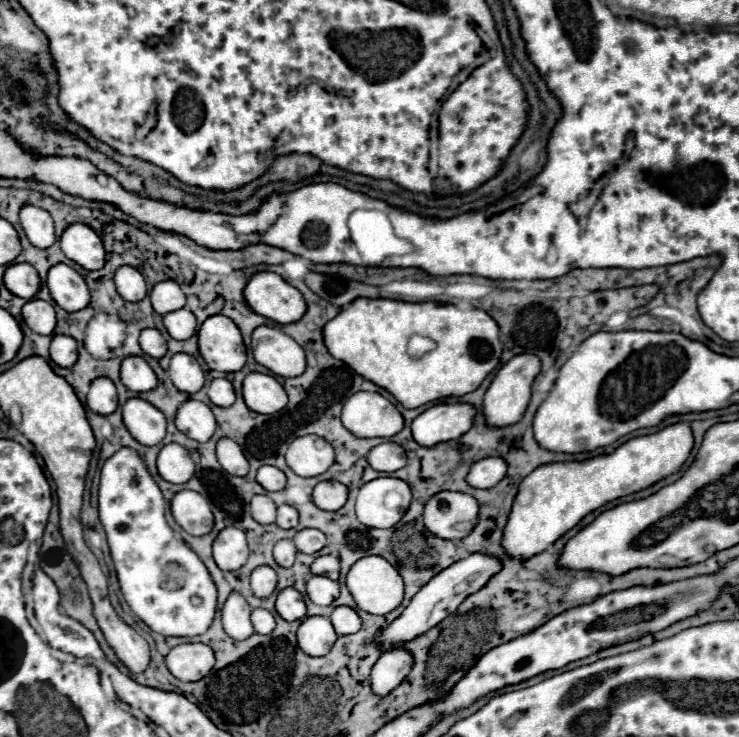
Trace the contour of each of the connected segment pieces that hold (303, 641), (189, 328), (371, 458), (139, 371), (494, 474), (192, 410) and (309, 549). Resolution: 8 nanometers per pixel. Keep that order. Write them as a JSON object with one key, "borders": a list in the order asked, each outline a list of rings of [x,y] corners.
{"borders":[[[[308,616],[298,628],[298,646],[308,656],[324,656],[336,642],[332,622],[324,616]]],[[[188,308],[174,310],[164,316],[164,326],[174,340],[188,340],[196,334],[196,318]]],[[[382,442],[382,444],[374,446],[368,452],[366,460],[378,472],[396,472],[402,466],[406,466],[404,448],[398,446],[398,444],[394,444],[394,442]]],[[[130,356],[122,360],[122,382],[128,390],[134,392],[148,392],[158,386],[154,370],[148,366],[148,362],[140,356]]],[[[484,458],[470,466],[466,482],[474,488],[492,488],[506,476],[506,462],[502,458]]],[[[188,400],[176,412],[176,428],[196,442],[208,442],[216,430],[216,420],[206,404]]],[[[306,528],[306,530],[296,532],[294,546],[304,554],[314,554],[314,552],[318,552],[318,550],[322,550],[326,546],[326,536],[320,530]]]]}

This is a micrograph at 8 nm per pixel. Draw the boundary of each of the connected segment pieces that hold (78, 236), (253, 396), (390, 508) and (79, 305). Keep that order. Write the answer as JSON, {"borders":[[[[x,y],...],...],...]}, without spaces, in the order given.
{"borders":[[[[72,224],[60,236],[60,248],[84,270],[100,270],[104,266],[104,246],[100,236],[86,224]]],[[[250,372],[244,378],[244,402],[252,412],[274,414],[288,404],[288,396],[274,376]]],[[[384,476],[366,482],[356,498],[356,516],[368,528],[392,528],[410,506],[410,486]]],[[[66,264],[52,266],[46,284],[54,302],[66,312],[78,312],[90,304],[90,290],[84,278]]]]}

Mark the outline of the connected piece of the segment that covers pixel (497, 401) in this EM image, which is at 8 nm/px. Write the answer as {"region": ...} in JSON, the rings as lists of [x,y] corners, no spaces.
{"region":[[[518,354],[498,370],[496,378],[492,380],[490,388],[486,390],[484,404],[482,404],[482,412],[484,412],[488,426],[512,426],[512,424],[520,422],[520,418],[528,406],[528,400],[530,400],[530,386],[534,382],[534,378],[538,376],[540,366],[542,364],[534,354]]]}

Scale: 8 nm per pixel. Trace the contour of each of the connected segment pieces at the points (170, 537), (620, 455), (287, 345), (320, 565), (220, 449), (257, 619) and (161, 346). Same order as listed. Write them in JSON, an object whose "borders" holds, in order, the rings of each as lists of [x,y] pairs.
{"borders":[[[[122,448],[104,462],[98,510],[130,610],[162,636],[204,634],[216,614],[216,586],[202,560],[174,536],[164,518],[162,492],[132,448]]],[[[678,422],[656,434],[632,438],[608,456],[596,456],[584,462],[556,462],[536,468],[528,474],[528,478],[524,478],[524,482],[520,482],[512,512],[508,516],[508,526],[504,526],[504,538],[500,544],[504,546],[506,556],[516,562],[524,562],[534,554],[544,552],[586,514],[678,472],[692,446],[694,438],[690,426]]],[[[260,326],[252,334],[252,352],[258,364],[282,378],[300,376],[306,370],[304,350],[282,330]]],[[[320,556],[312,562],[310,574],[314,576],[328,576],[330,580],[338,580],[340,574],[340,560],[334,556]]],[[[222,438],[216,446],[216,454],[218,454],[218,462],[220,466],[232,474],[232,476],[244,476],[248,474],[248,460],[242,452],[242,448],[230,440],[230,438]]],[[[264,608],[252,610],[252,624],[254,624],[254,630],[258,634],[270,634],[274,630],[274,626],[276,626],[274,616]]],[[[156,328],[142,330],[142,334],[140,334],[140,348],[144,350],[146,356],[152,356],[156,360],[160,360],[168,352],[166,340],[162,338],[162,334]]]]}

